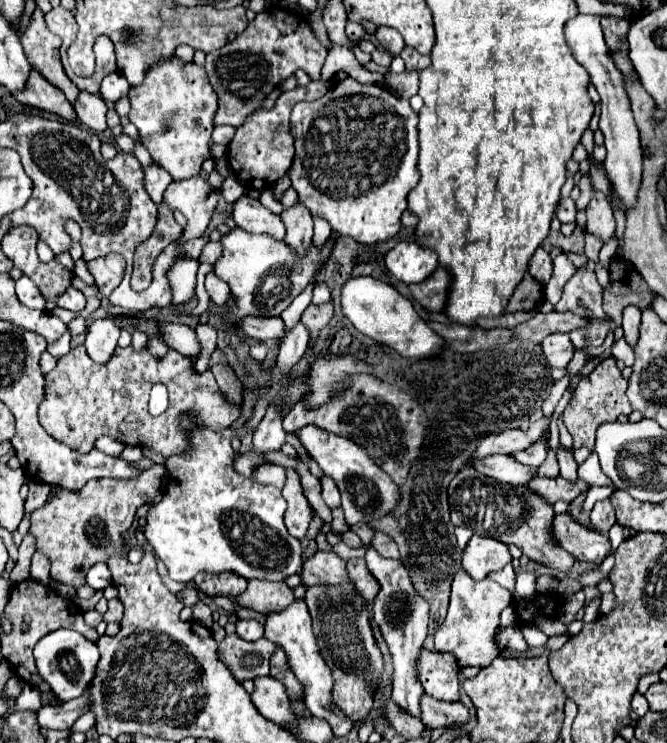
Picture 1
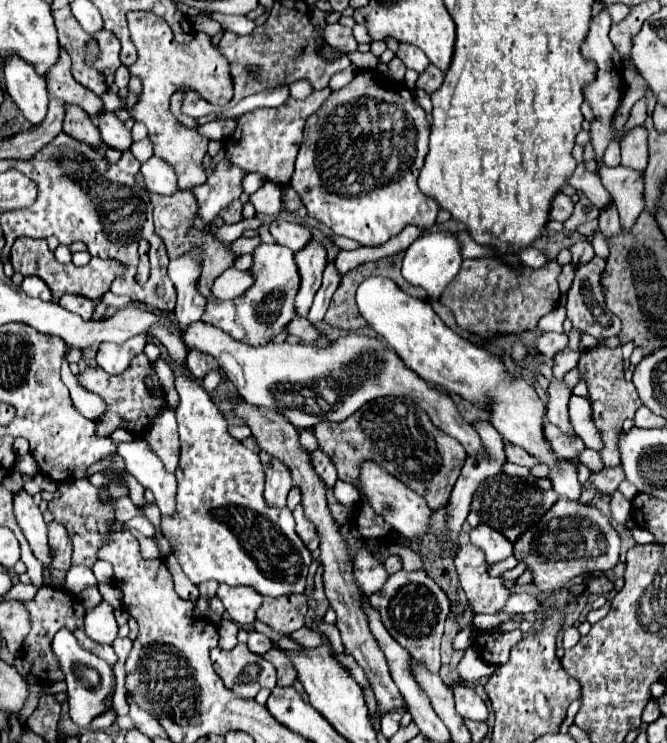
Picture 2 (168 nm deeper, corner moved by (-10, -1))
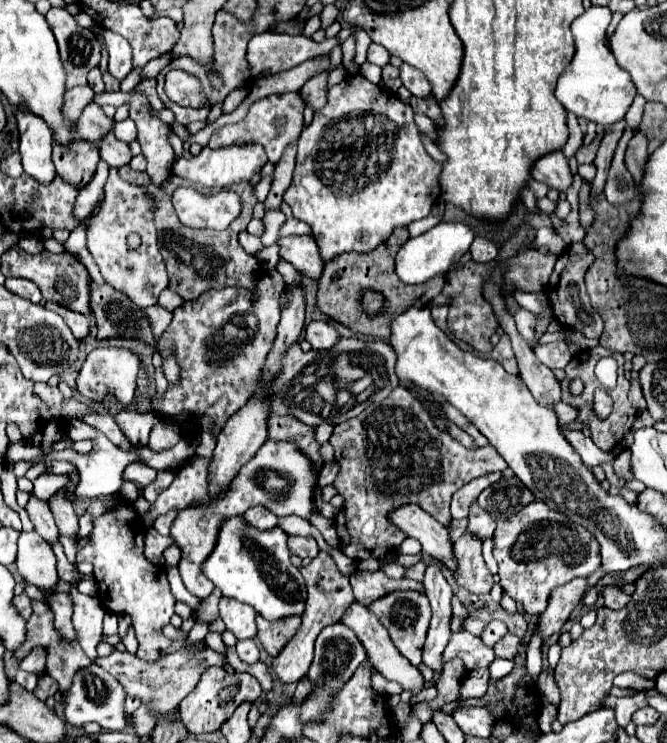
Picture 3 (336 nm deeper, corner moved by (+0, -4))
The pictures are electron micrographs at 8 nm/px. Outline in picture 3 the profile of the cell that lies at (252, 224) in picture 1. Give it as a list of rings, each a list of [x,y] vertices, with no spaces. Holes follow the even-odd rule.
[[[310,234],[304,236],[288,236],[280,240],[280,258],[290,262],[302,276],[312,280],[320,280],[324,270],[324,260],[320,256],[316,240]]]

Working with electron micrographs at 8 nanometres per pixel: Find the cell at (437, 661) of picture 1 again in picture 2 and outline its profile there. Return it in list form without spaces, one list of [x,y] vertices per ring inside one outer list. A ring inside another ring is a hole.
[[[452,683],[450,685],[456,701],[456,713],[464,719],[474,721],[486,721],[488,719],[488,707],[486,703],[476,695],[476,691],[466,683]]]

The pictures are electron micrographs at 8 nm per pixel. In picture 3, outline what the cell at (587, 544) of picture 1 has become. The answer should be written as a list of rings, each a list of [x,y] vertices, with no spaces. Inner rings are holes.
[[[532,500],[518,514],[498,520],[494,558],[500,566],[498,574],[504,592],[522,604],[526,614],[540,616],[546,610],[552,588],[568,584],[576,576],[590,576],[600,568],[600,546],[584,526],[550,510],[542,500]]]

